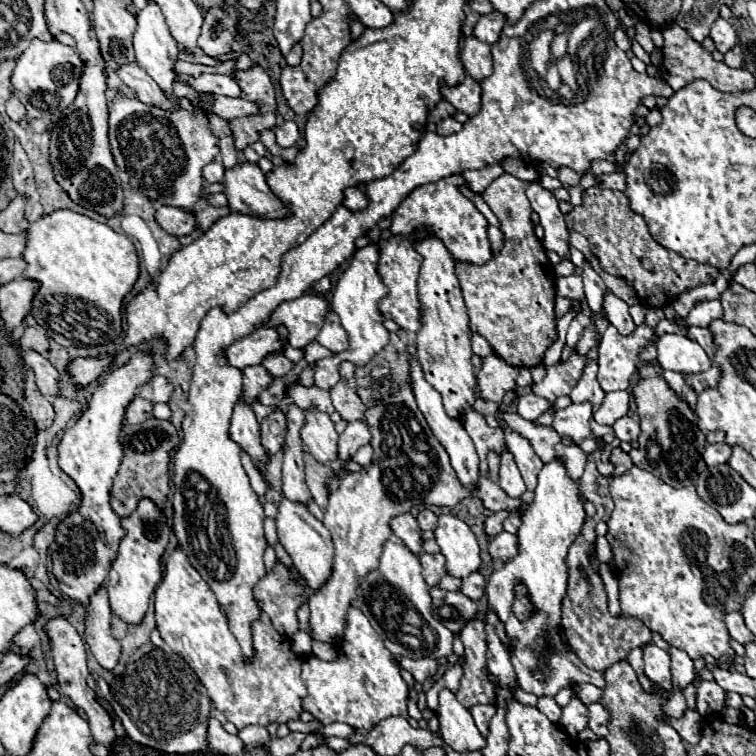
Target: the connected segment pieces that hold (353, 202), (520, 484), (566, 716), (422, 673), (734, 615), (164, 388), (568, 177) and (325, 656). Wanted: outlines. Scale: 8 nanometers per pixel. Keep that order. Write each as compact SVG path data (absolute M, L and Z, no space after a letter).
M358 185L358 187L352 187L352 189L346 189L344 191L344 201L342 201L344 207L356 211L356 209L364 209L368 205L368 197L364 195L364 185Z
M508 451L502 453L502 463L500 463L500 489L508 497L522 497L526 491L526 485L520 477L520 471L516 469L516 463L512 461L512 455Z
M574 695L572 701L562 709L562 717L558 721L558 725L572 737L576 739L580 731L586 729L588 725L588 709L586 705Z
M400 657L398 659L400 667L404 667L408 673L412 673L412 677L416 681L424 681L432 675L436 675L438 671L438 661L432 659L432 657L422 657L422 659L408 659L408 657Z
M738 611L726 613L726 615L724 615L724 623L726 623L726 627L728 627L728 633L730 633L730 637L732 637L732 639L736 639L738 643L746 645L748 641L754 641L752 633L746 629L746 625L744 625L744 619L740 617L740 613L738 613Z
M154 377L154 383L152 383L152 393L148 395L148 399L152 401L153 404L166 403L168 397L170 397L170 385L164 377Z
M560 167L558 169L558 179L560 179L562 187L572 187L572 185L576 185L580 181L580 175L576 171L568 169L568 167Z
M316 640L313 642L312 653L325 661L334 661L338 657L338 650L333 645Z

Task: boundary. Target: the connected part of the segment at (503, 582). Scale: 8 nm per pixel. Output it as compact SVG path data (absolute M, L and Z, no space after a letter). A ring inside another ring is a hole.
M552 461L546 463L538 475L538 487L534 491L534 501L530 503L530 507L526 509L526 513L522 515L522 525L518 529L518 555L512 557L510 561L506 561L502 567L498 567L488 583L486 583L486 597L488 597L488 609L494 611L498 615L498 619L504 623L504 631L508 637L508 655L512 661L512 667L516 671L516 685L526 691L532 693L536 697L548 695L554 697L558 695L558 691L562 691L564 687L572 687L572 685L580 685L580 683L592 683L596 687L604 687L604 677L600 671L592 671L588 669L578 655L568 647L566 635L562 631L562 599L566 597L566 583L568 583L568 567L566 567L566 555L570 545L574 543L576 535L580 533L580 527L584 523L584 507L582 507L582 499L580 499L580 491L576 487L576 483L568 477L566 469L562 467L560 461ZM516 585L524 585L526 587L526 595L534 607L534 613L526 619L520 621L514 613L512 613L512 605L516 601Z

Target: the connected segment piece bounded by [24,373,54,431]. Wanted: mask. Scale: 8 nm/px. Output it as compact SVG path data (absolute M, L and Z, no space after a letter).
M26 373L24 377L24 399L28 403L28 411L36 423L36 429L42 431L44 427L50 427L54 419L54 409L52 403L46 401L36 389L36 383L32 381L32 373Z

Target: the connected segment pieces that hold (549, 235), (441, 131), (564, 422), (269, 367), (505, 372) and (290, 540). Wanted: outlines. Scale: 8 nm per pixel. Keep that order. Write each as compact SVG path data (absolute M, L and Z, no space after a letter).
M530 183L526 189L526 197L530 207L540 217L540 225L544 227L544 249L556 251L562 259L568 259L568 229L564 223L564 215L558 209L558 201L552 191Z
M448 117L448 119L444 119L444 121L440 121L436 125L436 133L438 135L452 135L452 133L456 133L460 129L462 129L462 125L454 117Z
M588 403L568 405L566 409L556 411L552 429L562 439L570 437L576 445L580 445L582 439L586 439L590 435L590 419L592 419L592 405L588 405Z
M276 351L276 353L270 353L270 355L266 355L262 359L262 367L268 371L268 375L272 375L274 379L278 379L278 377L288 375L292 371L294 363L290 359L286 359L280 351Z
M496 355L486 357L482 363L482 369L478 371L480 397L500 403L508 391L516 389L516 377L518 377L516 367L504 363Z
M282 499L278 503L276 527L278 527L278 539L288 551L288 555L292 557L294 567L306 579L308 587L316 591L320 585L324 585L324 581L328 579L328 573L332 573L332 539L330 539L328 529L324 527L320 519L316 519L306 509L306 505L290 501L290 499Z

